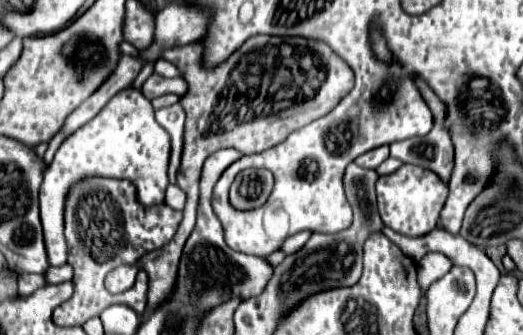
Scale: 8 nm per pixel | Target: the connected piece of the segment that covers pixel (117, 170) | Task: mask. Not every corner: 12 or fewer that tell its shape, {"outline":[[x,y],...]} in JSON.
{"outline":[[141,90],[115,94],[41,184],[47,258],[67,262],[63,202],[85,176],[129,178],[161,204],[169,136]]}

